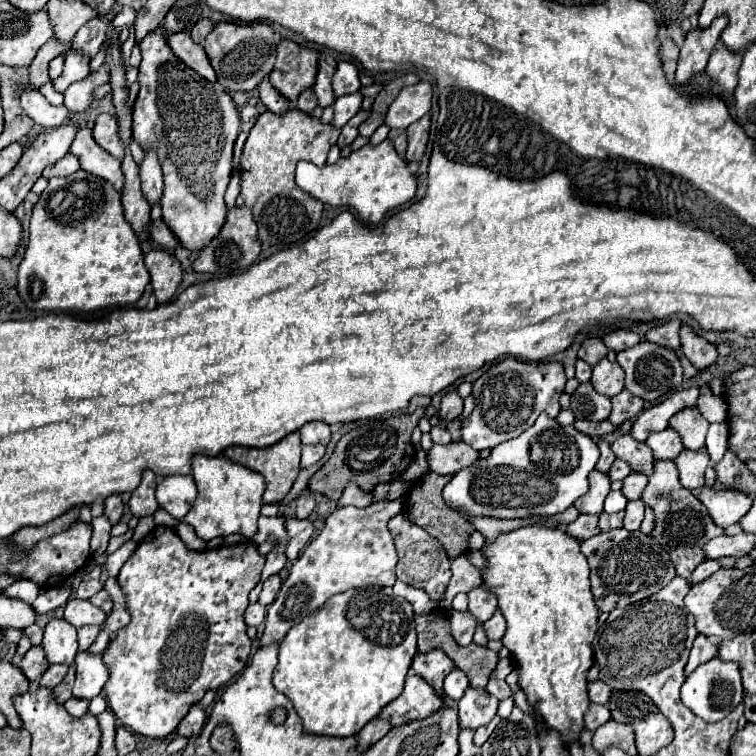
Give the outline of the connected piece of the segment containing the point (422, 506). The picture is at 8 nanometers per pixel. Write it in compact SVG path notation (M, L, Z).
M428 472L424 474L410 490L408 498L406 498L406 506L404 506L404 516L410 518L410 522L418 524L420 528L424 528L430 536L438 538L442 542L442 546L448 550L446 554L450 558L456 558L460 554L464 554L468 550L468 534L474 530L474 526L470 526L470 522L466 522L458 512L452 512L446 502L442 500L442 488L450 482L450 476L440 476L436 472Z

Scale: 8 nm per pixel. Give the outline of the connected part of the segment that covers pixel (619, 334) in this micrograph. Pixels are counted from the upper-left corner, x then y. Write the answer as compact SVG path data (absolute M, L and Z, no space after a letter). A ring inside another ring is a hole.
M612 330L608 332L604 338L604 344L608 346L608 350L614 350L614 352L622 352L622 350L628 350L632 346L636 346L640 342L640 336L632 330Z

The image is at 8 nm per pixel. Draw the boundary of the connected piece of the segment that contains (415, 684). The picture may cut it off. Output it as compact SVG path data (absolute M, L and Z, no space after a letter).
M408 674L404 692L380 712L380 718L386 718L388 722L392 722L392 726L398 726L402 722L426 718L438 708L442 708L442 704L444 702L436 694L432 684L428 684L416 674Z

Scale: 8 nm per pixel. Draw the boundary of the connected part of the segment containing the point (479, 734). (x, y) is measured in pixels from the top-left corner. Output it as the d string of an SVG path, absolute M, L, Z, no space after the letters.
M496 716L490 724L486 724L486 726L482 726L482 728L478 728L476 730L476 734L474 734L474 744L476 746L482 746L488 738L490 738L490 734L494 732L494 728L496 728L496 724L500 722L500 716Z

